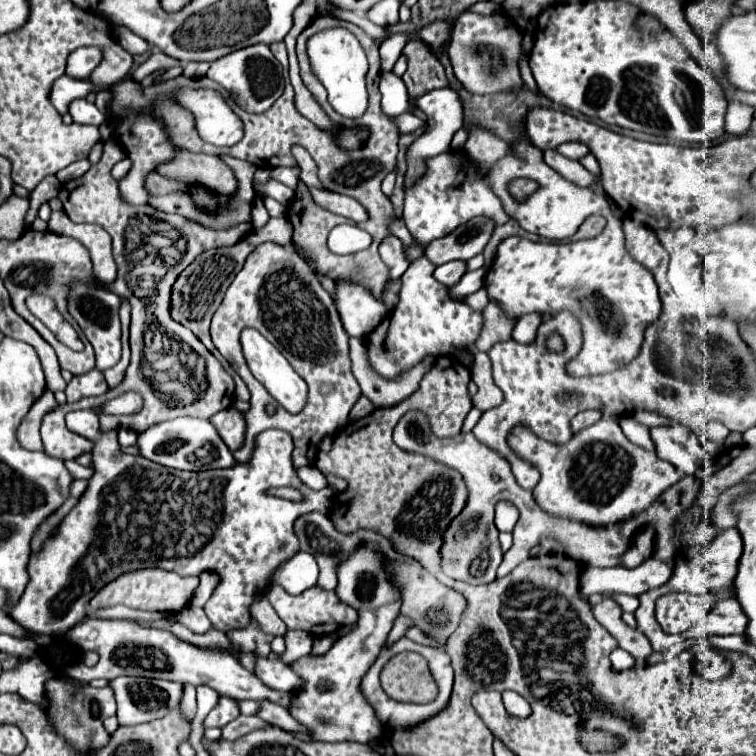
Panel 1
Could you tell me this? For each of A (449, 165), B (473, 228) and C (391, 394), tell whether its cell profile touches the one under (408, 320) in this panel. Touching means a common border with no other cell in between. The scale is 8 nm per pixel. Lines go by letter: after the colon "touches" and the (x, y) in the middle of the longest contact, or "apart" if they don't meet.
A: touches (415, 259)
B: touches (430, 260)
C: touches (382, 376)

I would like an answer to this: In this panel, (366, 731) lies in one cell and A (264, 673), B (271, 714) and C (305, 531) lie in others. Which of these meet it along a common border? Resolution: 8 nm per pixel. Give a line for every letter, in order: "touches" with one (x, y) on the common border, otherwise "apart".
A: touches (297, 676)
B: touches (296, 721)
C: touches (340, 566)

